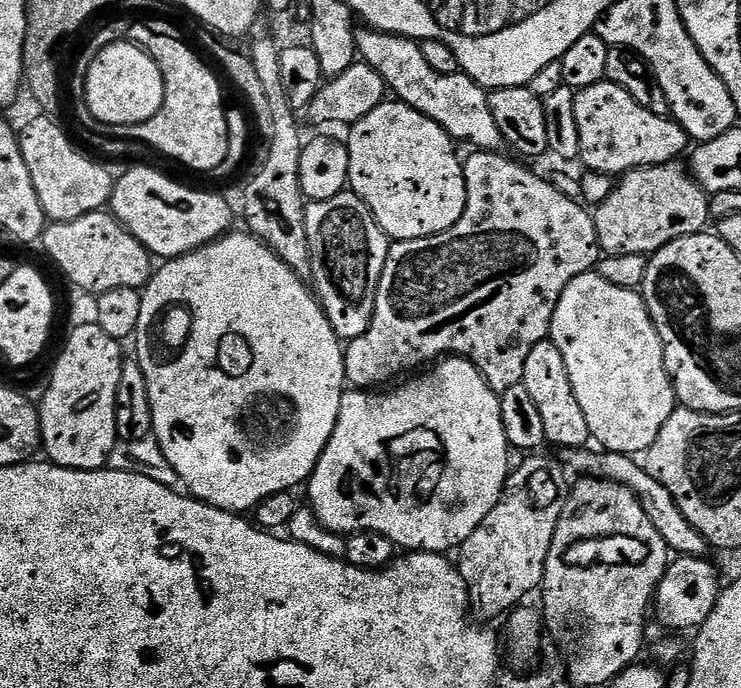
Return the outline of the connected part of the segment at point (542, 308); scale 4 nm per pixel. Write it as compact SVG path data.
M476 150L471 154L473 156L469 160L463 161L466 210L462 214L462 218L458 218L456 225L450 230L439 232L436 236L398 240L389 247L386 266L382 270L382 278L375 290L374 318L370 322L370 330L366 330L366 334L362 334L362 338L347 341L344 348L344 375L347 383L353 389L379 389L381 386L387 385L384 384L387 380L392 380L395 376L402 375L403 372L413 371L412 373L415 373L441 358L450 356L461 356L464 360L469 360L498 394L510 390L510 386L524 383L526 357L530 355L530 350L534 350L534 346L538 346L538 342L549 339L554 310L558 306L558 298L562 298L562 290L566 290L566 286L570 286L570 282L574 282L574 278L593 271L599 265L602 253L598 242L596 218L579 199L577 199L578 201L571 200L566 193L559 192L550 181L535 176L530 169L523 168L522 165L515 164L512 160L507 160L504 154L483 150Z

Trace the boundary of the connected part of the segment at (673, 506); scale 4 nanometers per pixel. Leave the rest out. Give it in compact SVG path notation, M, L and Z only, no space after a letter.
M588 446L563 449L562 463L565 469L572 471L573 468L577 472L575 475L580 478L609 480L629 488L638 498L642 510L646 510L650 522L654 522L654 530L658 530L658 534L662 534L662 542L666 542L668 549L677 557L699 556L704 558L709 555L707 553L710 552L708 540L702 538L702 534L698 534L698 530L694 530L694 526L690 526L690 522L686 522L686 514L682 514L682 510L678 510L678 502L674 502L670 490L666 490L666 486L662 486L662 482L650 478L650 474L639 459L617 452L603 450L591 452L590 449L591 447Z

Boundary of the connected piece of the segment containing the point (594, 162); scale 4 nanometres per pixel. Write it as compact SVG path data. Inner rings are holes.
M603 79L594 86L586 86L576 92L574 102L574 119L578 121L578 142L580 143L581 165L585 164L588 172L601 172L604 176L619 177L635 168L653 168L655 164L671 164L687 153L690 141L684 133L684 127L668 116L659 116L646 110L622 86L614 86L608 79Z

